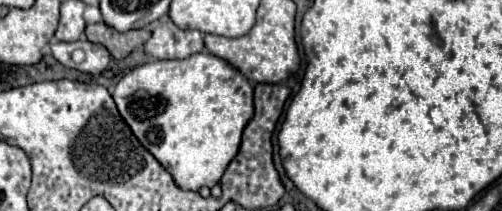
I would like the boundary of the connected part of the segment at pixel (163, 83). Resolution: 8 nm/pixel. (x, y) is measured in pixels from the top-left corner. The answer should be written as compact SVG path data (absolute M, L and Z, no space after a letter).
M200 52L184 60L160 60L136 66L116 84L112 98L138 142L172 174L176 186L182 190L200 190L202 186L212 188L218 184L228 162L238 152L242 130L254 114L252 94L252 84L236 68L218 56Z

